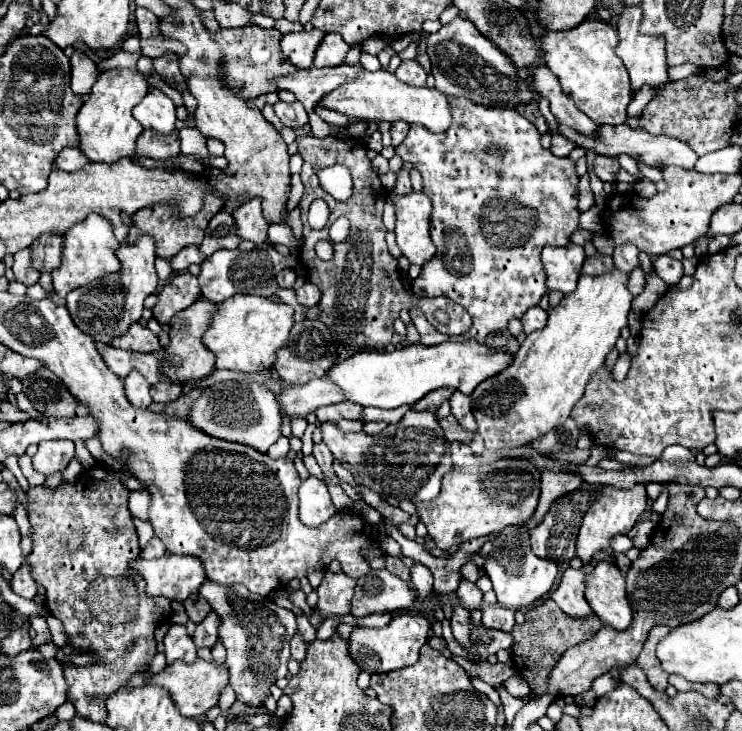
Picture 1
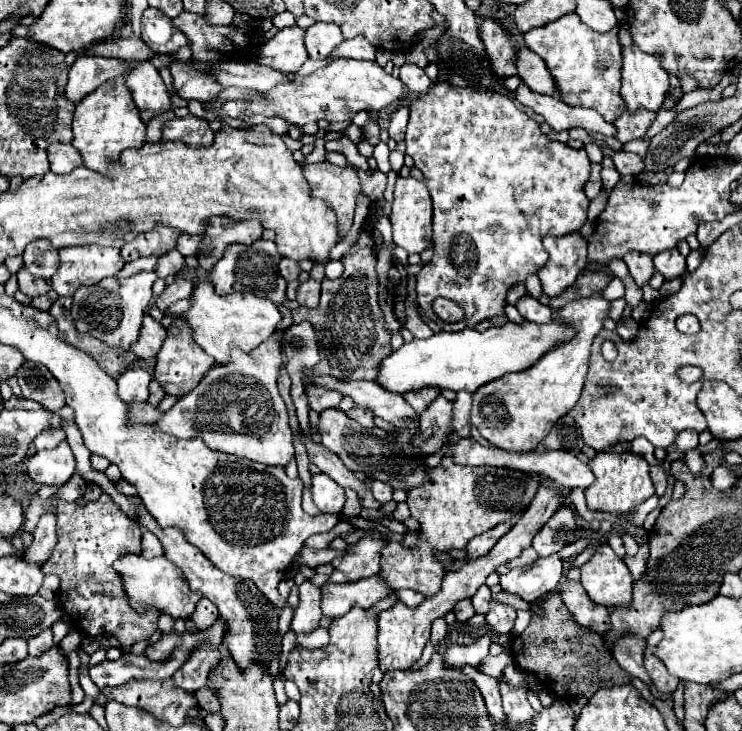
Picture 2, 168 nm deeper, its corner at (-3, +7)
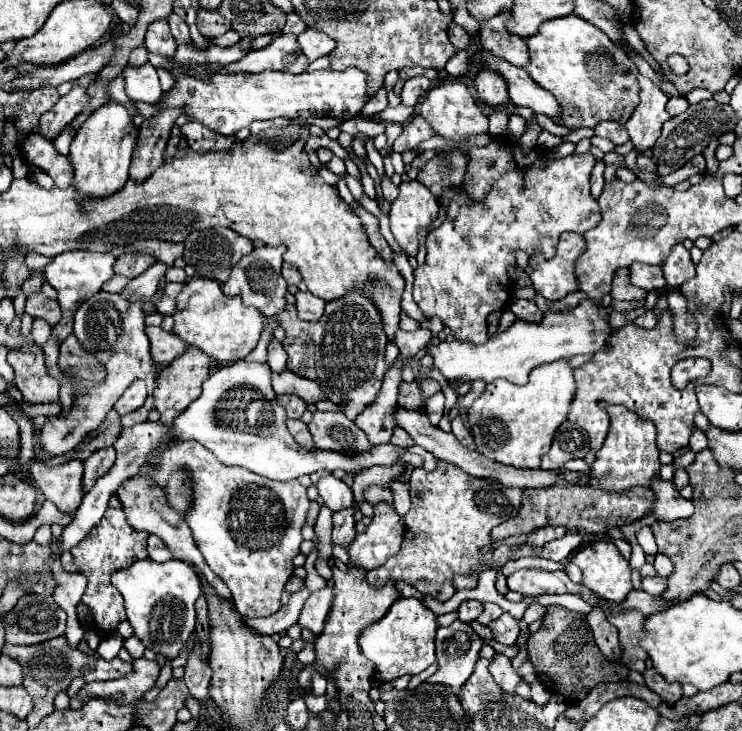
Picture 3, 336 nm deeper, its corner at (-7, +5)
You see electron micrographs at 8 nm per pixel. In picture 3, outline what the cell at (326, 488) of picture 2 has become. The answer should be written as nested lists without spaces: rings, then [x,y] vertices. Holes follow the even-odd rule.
[[[333,475],[321,477],[317,483],[317,489],[319,489],[319,495],[323,497],[325,505],[331,511],[341,511],[341,509],[347,509],[353,505],[353,491],[341,479],[337,479]]]

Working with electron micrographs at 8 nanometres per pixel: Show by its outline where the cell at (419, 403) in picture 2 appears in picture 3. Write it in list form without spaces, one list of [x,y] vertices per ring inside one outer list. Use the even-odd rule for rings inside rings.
[[[417,381],[413,383],[401,383],[399,387],[399,405],[407,407],[407,409],[419,409],[423,399],[423,391],[419,387]]]

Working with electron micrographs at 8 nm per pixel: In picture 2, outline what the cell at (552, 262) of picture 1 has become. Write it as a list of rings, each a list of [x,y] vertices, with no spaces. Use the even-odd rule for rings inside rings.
[[[567,233],[563,237],[545,237],[543,245],[549,253],[549,261],[537,275],[543,293],[557,297],[569,289],[587,267],[587,241],[579,233]]]

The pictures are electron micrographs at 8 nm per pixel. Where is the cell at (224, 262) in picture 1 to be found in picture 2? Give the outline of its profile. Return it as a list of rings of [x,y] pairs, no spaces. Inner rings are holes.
[[[257,241],[255,245],[247,247],[247,245],[231,245],[227,247],[227,253],[223,255],[223,259],[219,261],[219,265],[215,265],[215,269],[211,271],[211,275],[207,275],[207,279],[213,281],[215,285],[215,293],[219,295],[229,295],[235,291],[251,291],[259,297],[265,297],[269,301],[273,301],[275,305],[287,305],[287,297],[285,297],[285,287],[287,281],[279,275],[279,253],[277,249],[269,249],[267,241]]]

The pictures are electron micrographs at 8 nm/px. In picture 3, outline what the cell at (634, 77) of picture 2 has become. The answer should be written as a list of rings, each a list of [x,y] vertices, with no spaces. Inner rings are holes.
[[[637,75],[637,83],[641,87],[639,97],[641,103],[625,123],[631,141],[635,143],[637,151],[651,149],[661,135],[663,123],[669,119],[669,113],[665,111],[665,103],[669,97],[645,75]]]

